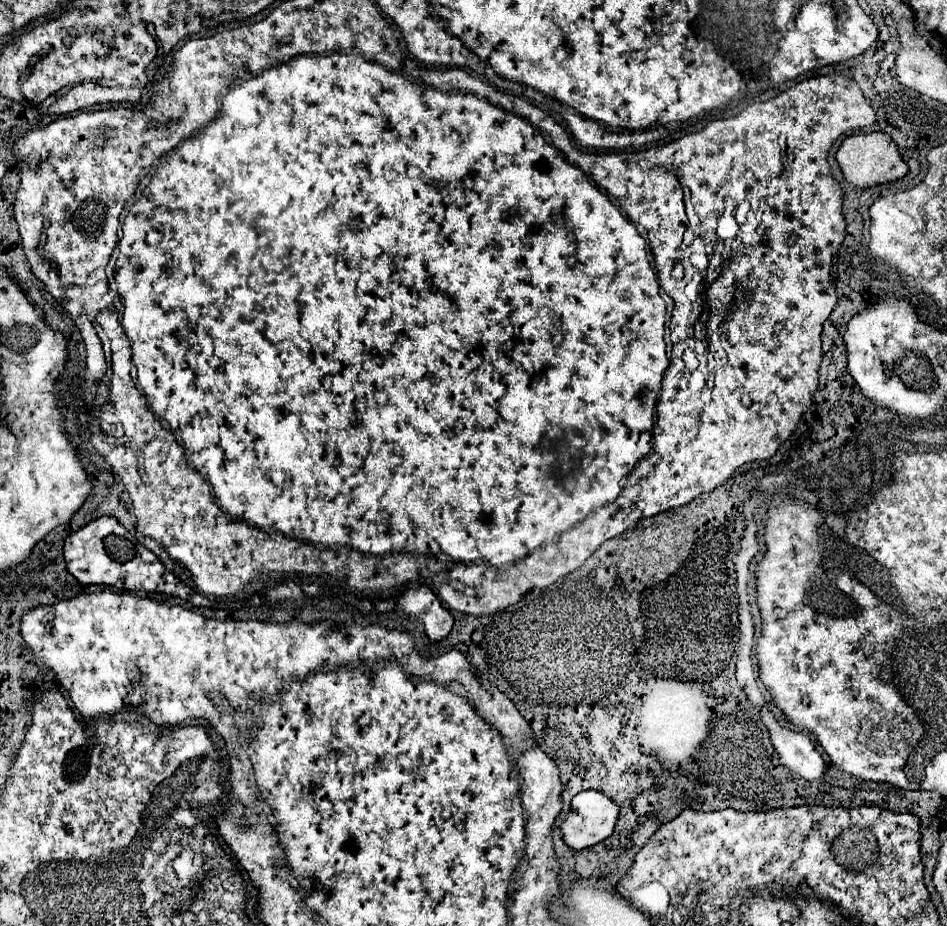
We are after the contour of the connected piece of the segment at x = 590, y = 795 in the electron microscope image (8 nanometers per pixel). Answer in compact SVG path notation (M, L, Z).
M582 791L572 799L570 813L560 825L562 839L572 851L592 847L612 835L618 805L600 791Z

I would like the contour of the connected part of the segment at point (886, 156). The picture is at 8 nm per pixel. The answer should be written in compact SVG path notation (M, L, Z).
M866 133L846 137L836 153L836 161L844 173L844 179L854 189L868 189L880 183L892 183L908 173L908 165L902 161L896 143L886 133Z

